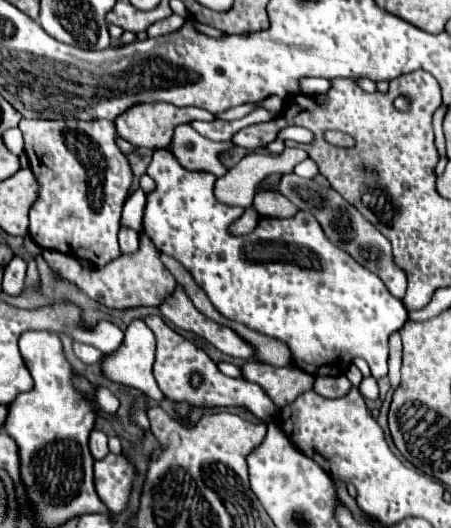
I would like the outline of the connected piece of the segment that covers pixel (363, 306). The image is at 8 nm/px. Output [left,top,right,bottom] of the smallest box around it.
[142,150,408,378]

